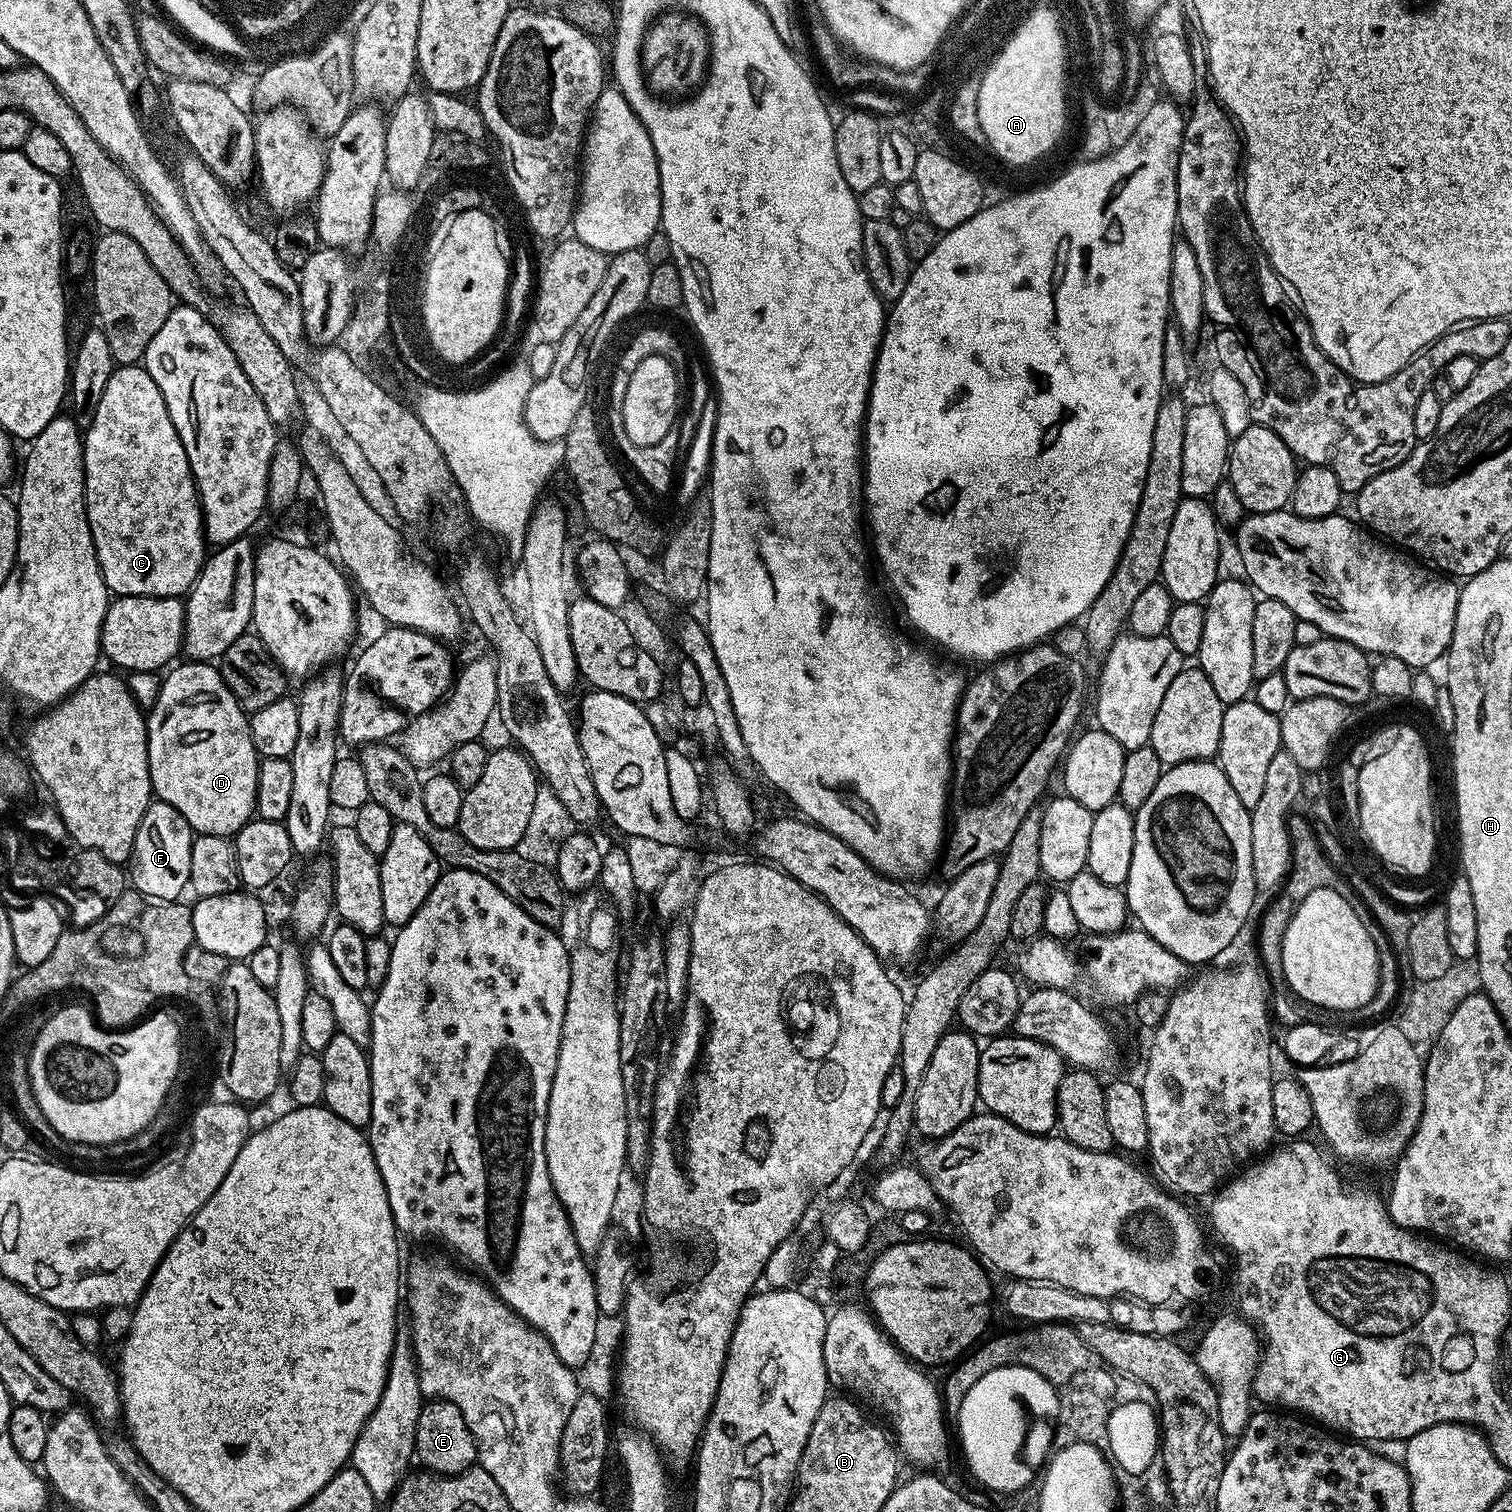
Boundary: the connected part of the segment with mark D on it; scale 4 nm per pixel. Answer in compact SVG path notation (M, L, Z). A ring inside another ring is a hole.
M177 663L167 673L169 676L161 679L156 705L146 716L152 790L159 803L174 806L174 810L186 818L193 833L232 838L248 825L256 810L261 757L256 755L256 747L250 738L250 716L240 707L234 694L230 694L215 663L183 663Z

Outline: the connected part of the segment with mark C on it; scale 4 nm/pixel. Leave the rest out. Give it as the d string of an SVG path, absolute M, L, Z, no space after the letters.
M120 366L113 371L110 382L106 382L106 391L102 393L102 402L98 402L98 410L94 414L92 425L83 433L83 437L86 518L90 522L90 534L94 538L102 578L106 582L109 593L116 596L183 597L200 576L200 571L204 569L206 559L206 551L204 552L204 548L206 549L204 514L200 510L200 494L196 491L196 483L192 477L190 462L186 458L186 450L182 446L182 438L178 438L178 430L174 430L174 422L170 422L170 414L166 410L162 390L158 390L154 378L150 378L150 374L144 367Z

